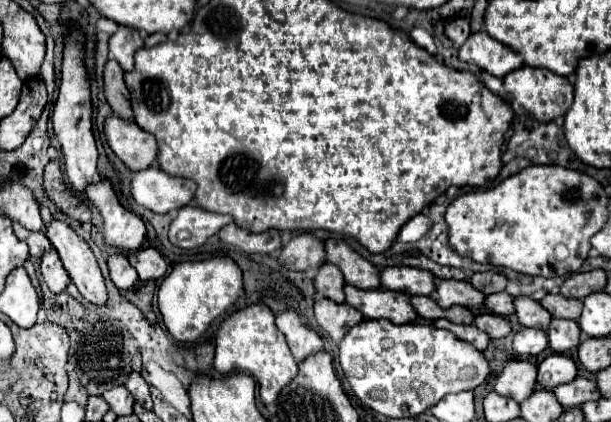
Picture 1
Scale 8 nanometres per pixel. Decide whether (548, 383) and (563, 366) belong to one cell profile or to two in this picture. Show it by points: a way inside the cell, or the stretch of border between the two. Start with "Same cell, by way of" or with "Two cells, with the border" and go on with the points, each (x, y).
Same cell, by way of (561, 378)

